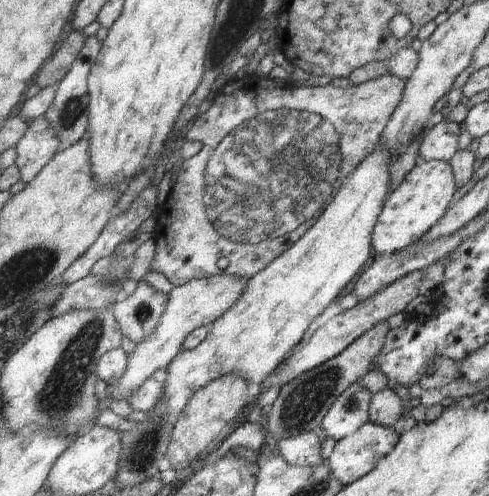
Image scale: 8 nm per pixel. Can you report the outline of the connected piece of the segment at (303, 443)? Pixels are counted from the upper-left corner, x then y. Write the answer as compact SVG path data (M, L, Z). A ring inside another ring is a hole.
M301 432L291 438L276 442L283 460L291 466L317 466L323 464L321 459L320 442L313 432Z

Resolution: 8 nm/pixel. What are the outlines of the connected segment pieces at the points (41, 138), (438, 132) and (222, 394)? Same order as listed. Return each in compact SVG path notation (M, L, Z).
M38 118L15 146L15 165L21 170L21 181L29 184L61 149L61 138L55 136L51 122Z
M445 118L425 129L418 148L419 160L441 160L448 163L457 151L457 138L461 129L461 125Z
M230 374L212 380L205 387L199 388L195 392L195 396L191 398L191 404L187 404L186 411L183 412L178 423L175 424L173 438L171 438L171 444L166 454L172 468L176 470L185 466L185 464L189 464L189 462L193 462L201 454L203 446L207 446L213 438L219 436L221 428L225 424L229 424L235 418L235 414L249 400L247 396L248 386L242 377Z

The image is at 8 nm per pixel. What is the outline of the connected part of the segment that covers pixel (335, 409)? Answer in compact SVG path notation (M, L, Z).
M357 382L347 386L339 396L336 396L335 402L331 404L321 420L319 427L326 438L341 440L367 423L370 398L371 394Z

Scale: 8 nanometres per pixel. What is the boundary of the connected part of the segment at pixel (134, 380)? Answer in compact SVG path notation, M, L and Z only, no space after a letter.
M222 274L221 276L206 276L202 279L195 279L183 286L171 289L168 294L167 312L163 314L159 328L147 340L143 340L143 344L136 344L134 351L128 356L127 372L123 374L123 378L119 380L117 386L108 386L108 396L99 404L100 410L109 408L111 402L115 402L115 400L128 401L155 372L159 369L167 369L183 350L187 336L196 328L212 324L219 316L225 315L242 296L242 292L246 290L249 282L247 276L237 278L231 274L229 276Z

